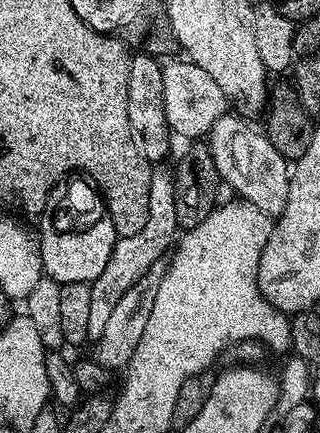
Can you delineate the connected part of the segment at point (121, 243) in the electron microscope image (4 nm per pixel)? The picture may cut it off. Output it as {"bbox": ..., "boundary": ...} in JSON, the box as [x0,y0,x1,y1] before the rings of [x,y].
{"bbox":[87,167,179,339],"boundary":[[[165,167],[154,168],[151,175],[151,199],[147,203],[146,225],[136,235],[118,237],[111,251],[111,259],[107,259],[107,267],[103,267],[103,275],[99,275],[99,279],[95,279],[89,285],[91,312],[87,327],[90,338],[96,339],[103,331],[115,303],[119,303],[119,299],[123,299],[123,291],[131,288],[153,264],[162,260],[170,252],[171,246],[178,236],[179,222],[177,220],[177,200],[173,187],[173,175],[168,168],[166,170],[161,168]]]}

